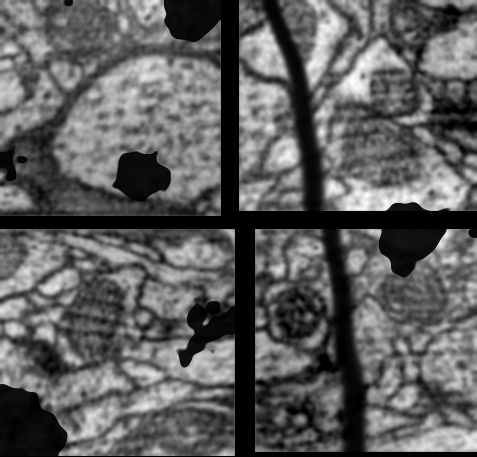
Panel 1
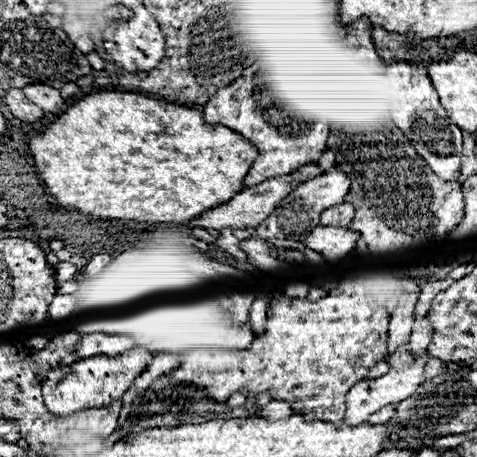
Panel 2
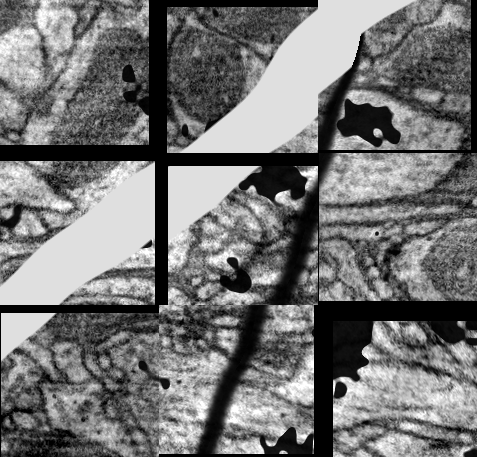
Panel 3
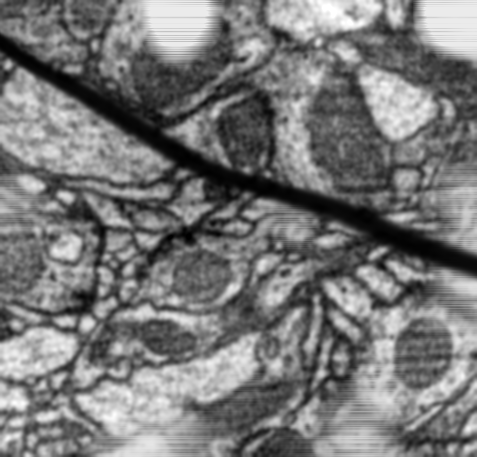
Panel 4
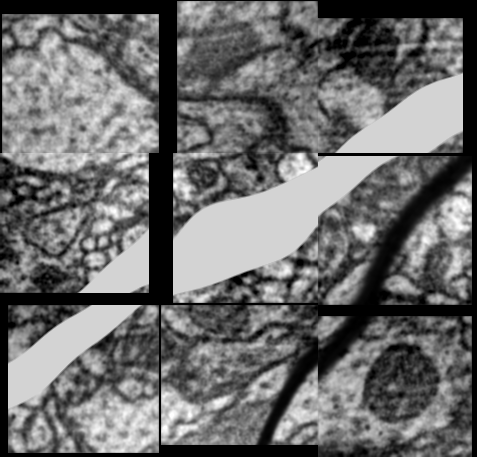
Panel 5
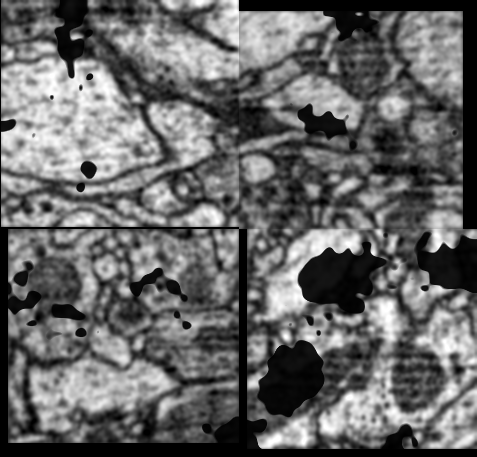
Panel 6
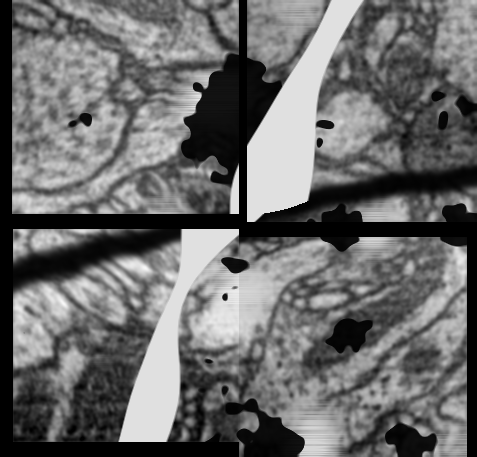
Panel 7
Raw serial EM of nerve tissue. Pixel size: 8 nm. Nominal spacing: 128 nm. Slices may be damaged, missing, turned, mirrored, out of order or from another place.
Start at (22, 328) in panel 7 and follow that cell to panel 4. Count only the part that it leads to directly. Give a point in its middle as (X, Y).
(153, 397)

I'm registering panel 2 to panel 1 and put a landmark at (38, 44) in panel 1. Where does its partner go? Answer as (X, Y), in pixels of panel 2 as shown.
(9, 71)

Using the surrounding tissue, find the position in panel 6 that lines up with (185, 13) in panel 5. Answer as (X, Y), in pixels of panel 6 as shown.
(149, 7)

